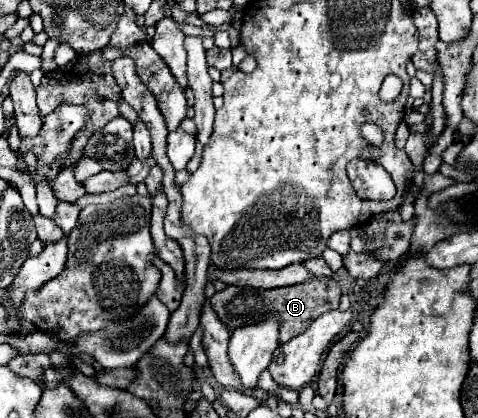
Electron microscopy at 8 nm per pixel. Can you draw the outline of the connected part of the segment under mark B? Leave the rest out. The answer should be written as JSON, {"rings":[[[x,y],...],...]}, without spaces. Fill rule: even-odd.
{"rings":[[[316,277],[314,281],[300,283],[296,287],[282,287],[282,289],[252,289],[252,287],[226,285],[226,289],[214,293],[210,303],[212,303],[212,309],[216,311],[218,319],[230,331],[234,331],[236,327],[242,327],[242,325],[276,319],[280,323],[280,343],[286,343],[292,337],[306,331],[308,325],[322,313],[326,313],[330,309],[338,309],[340,287],[334,279],[328,279],[328,277]]]}

